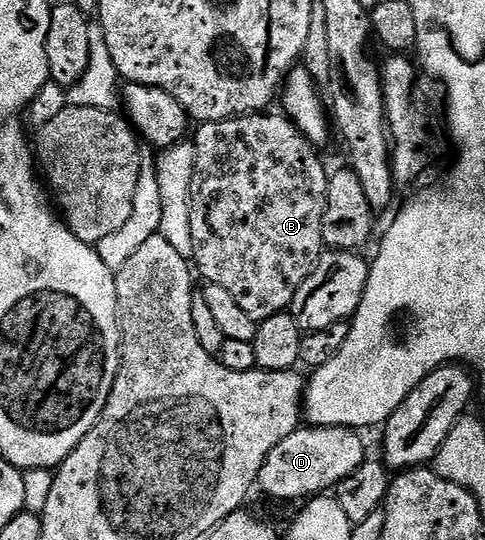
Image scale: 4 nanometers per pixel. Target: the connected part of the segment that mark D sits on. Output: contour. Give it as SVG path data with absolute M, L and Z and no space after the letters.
M307 425L294 430L292 436L286 436L268 452L268 460L264 460L258 473L257 489L262 489L270 498L283 498L286 502L333 491L338 483L352 476L352 472L367 461L366 446L358 434L361 433L349 426Z

